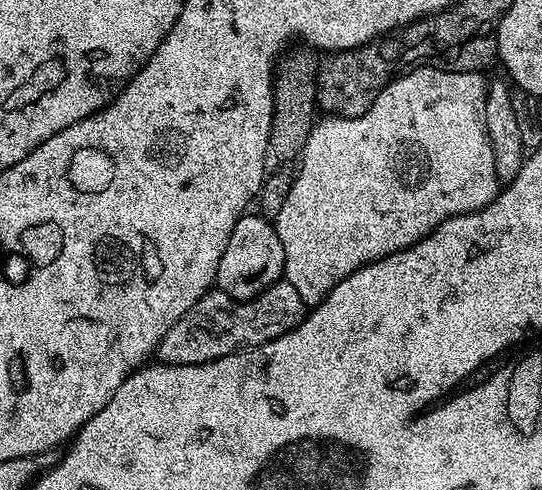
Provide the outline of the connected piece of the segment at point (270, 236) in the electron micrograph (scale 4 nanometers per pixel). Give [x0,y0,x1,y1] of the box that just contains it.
[217,214,284,300]

